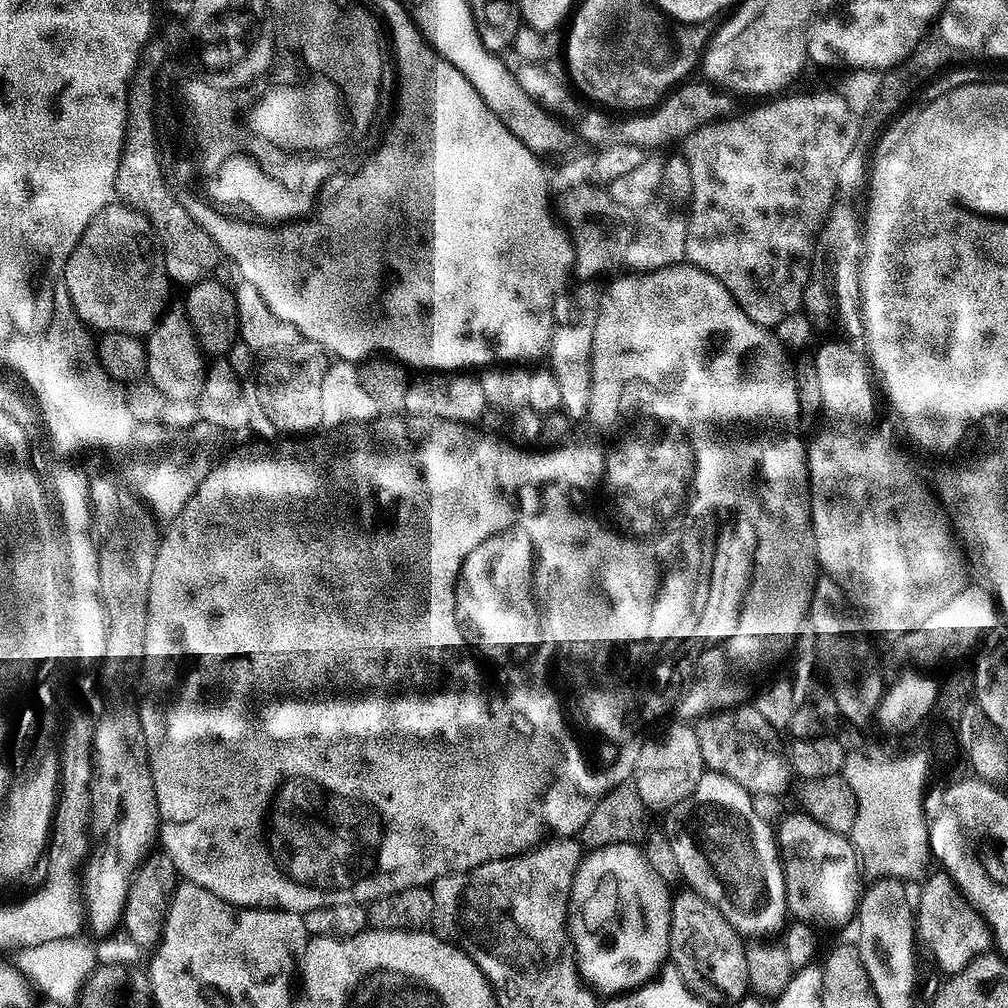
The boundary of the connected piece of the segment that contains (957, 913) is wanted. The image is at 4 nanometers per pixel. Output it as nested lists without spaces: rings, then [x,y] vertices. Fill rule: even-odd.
[[[933,871],[918,889],[920,897],[914,900],[914,915],[919,947],[928,951],[929,958],[945,972],[945,977],[953,978],[963,972],[975,956],[981,955],[987,944],[989,947],[989,929],[979,915],[968,916],[969,909],[958,899],[955,885],[947,872]]]

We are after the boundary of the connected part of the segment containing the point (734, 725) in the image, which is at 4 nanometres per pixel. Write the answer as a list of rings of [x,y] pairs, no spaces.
[[[732,706],[724,711],[728,712],[713,711],[699,717],[694,724],[705,769],[726,774],[726,778],[738,782],[738,786],[752,794],[783,797],[788,788],[790,767],[785,751],[780,750],[777,729],[771,728],[754,706]]]

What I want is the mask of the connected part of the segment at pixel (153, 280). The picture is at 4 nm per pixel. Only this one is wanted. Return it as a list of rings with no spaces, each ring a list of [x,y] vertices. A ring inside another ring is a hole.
[[[119,202],[103,208],[86,226],[74,254],[66,262],[62,281],[78,318],[100,334],[121,332],[147,337],[170,304],[164,251],[154,230],[138,210]]]

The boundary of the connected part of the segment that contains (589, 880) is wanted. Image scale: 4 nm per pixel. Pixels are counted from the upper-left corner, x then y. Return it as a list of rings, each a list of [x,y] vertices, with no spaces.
[[[622,844],[606,849],[592,850],[581,859],[580,869],[576,872],[576,877],[572,883],[572,903],[570,905],[570,944],[576,947],[576,957],[574,962],[578,971],[585,981],[597,993],[603,994],[623,994],[648,983],[659,973],[662,965],[669,959],[668,935],[670,934],[670,910],[672,909],[672,896],[670,895],[670,884],[659,877],[645,858],[643,851],[635,844]]]

